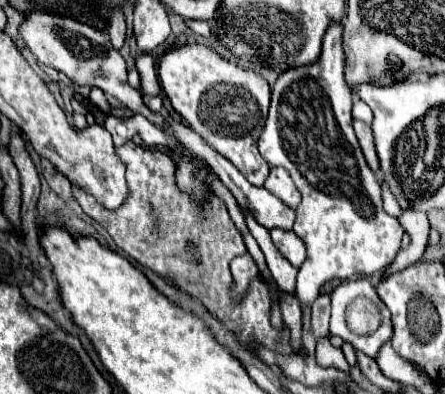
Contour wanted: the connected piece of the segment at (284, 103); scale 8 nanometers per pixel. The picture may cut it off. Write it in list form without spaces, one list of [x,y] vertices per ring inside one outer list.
[[[331,23],[325,39],[323,51],[315,65],[297,67],[285,71],[271,93],[269,117],[265,131],[259,137],[259,153],[269,163],[269,167],[283,167],[289,171],[297,189],[303,195],[303,201],[297,209],[297,219],[293,225],[295,235],[307,247],[307,259],[297,275],[297,299],[301,305],[311,307],[319,297],[321,285],[331,279],[355,279],[369,277],[377,271],[383,271],[399,253],[403,227],[401,223],[383,211],[381,201],[381,183],[375,173],[369,169],[353,125],[351,125],[351,89],[343,79],[345,51],[343,51],[343,25]]]

